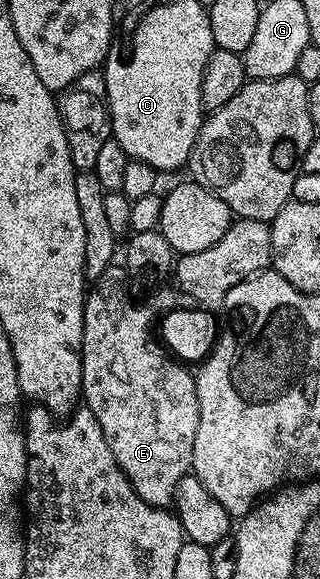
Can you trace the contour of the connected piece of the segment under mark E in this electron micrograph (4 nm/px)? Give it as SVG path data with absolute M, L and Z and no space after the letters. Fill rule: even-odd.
M105 275L95 282L96 285L87 290L84 299L84 334L82 335L82 401L83 404L98 419L98 427L102 427L102 435L106 435L106 443L110 443L110 451L114 451L114 459L118 467L126 475L128 482L138 491L138 495L148 505L159 505L168 507L175 502L176 488L182 478L189 476L192 467L192 456L194 455L194 435L198 435L198 419L200 408L198 407L198 391L196 390L196 379L187 364L181 363L175 356L166 352L165 346L155 337L152 338L152 309L148 305L139 305L136 301L128 298L124 285L113 275Z

